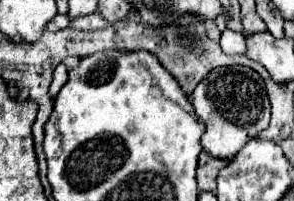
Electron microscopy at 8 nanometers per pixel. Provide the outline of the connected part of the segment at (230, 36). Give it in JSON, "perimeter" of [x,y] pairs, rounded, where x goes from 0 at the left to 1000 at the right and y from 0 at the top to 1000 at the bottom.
{"perimeter":[[[765,144],[759,174],[752,174],[752,204],[745,204],[752,244],[779,274],[799,274],[799,264],[833,264],[833,184],[820,164],[799,164],[799,154],[779,154]]]}

